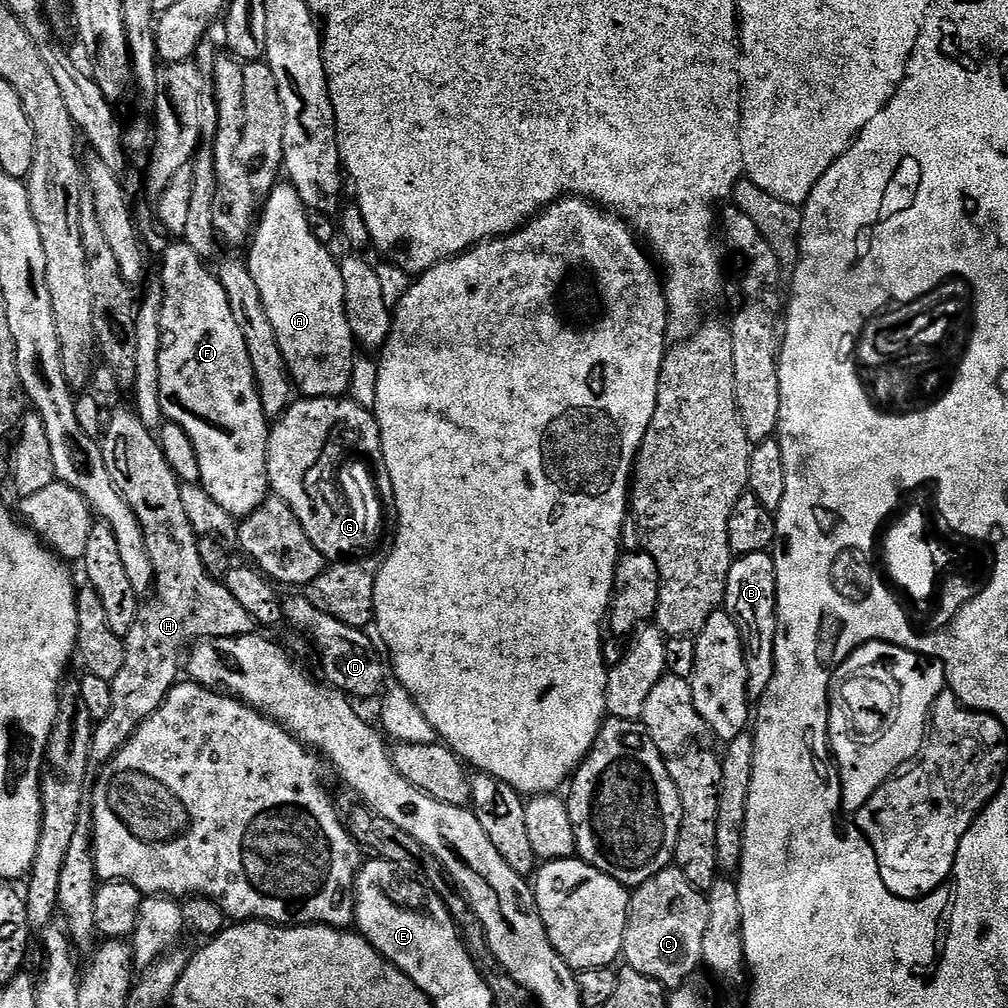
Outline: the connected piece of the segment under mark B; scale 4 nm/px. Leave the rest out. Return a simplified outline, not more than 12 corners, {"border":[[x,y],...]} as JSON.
{"border":[[768,552],[737,557],[725,611],[744,642],[747,696],[776,663],[777,582]]}

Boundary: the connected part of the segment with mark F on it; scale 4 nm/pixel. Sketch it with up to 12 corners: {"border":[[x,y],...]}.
{"border":[[162,252],[158,405],[232,517],[268,499],[267,420],[232,298]]}

